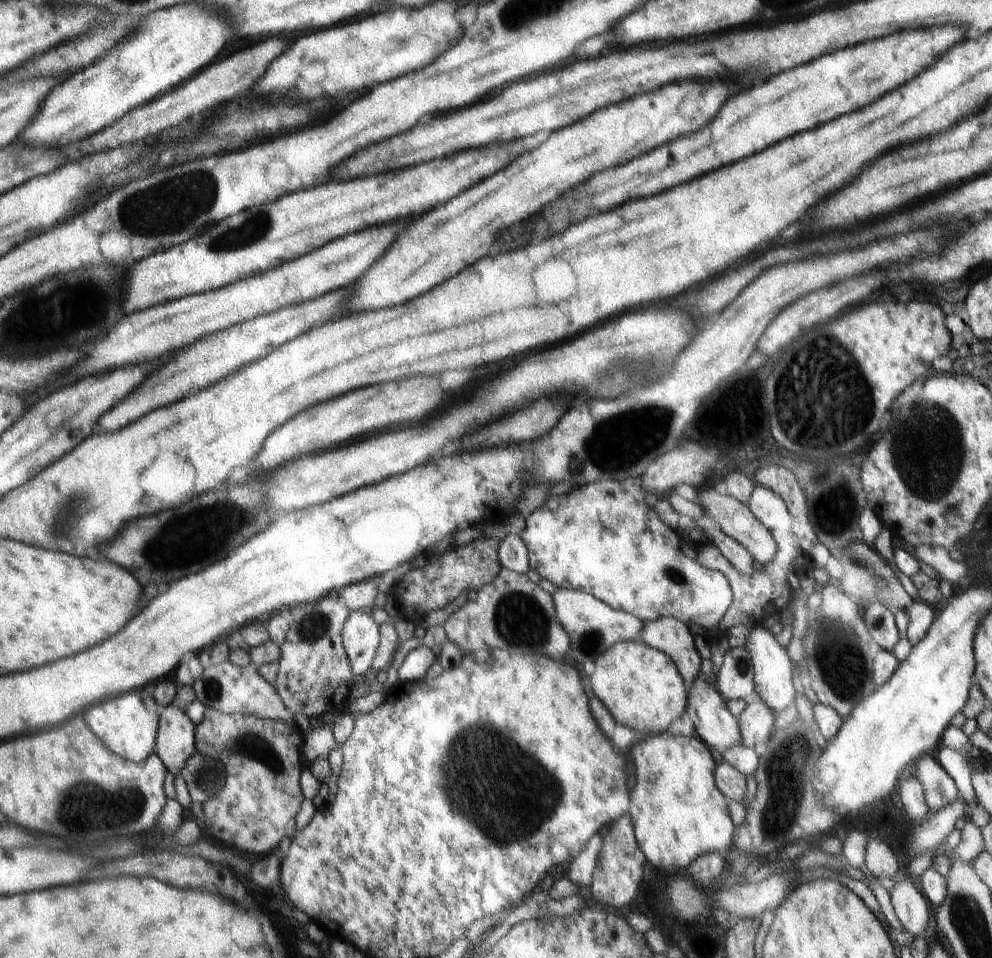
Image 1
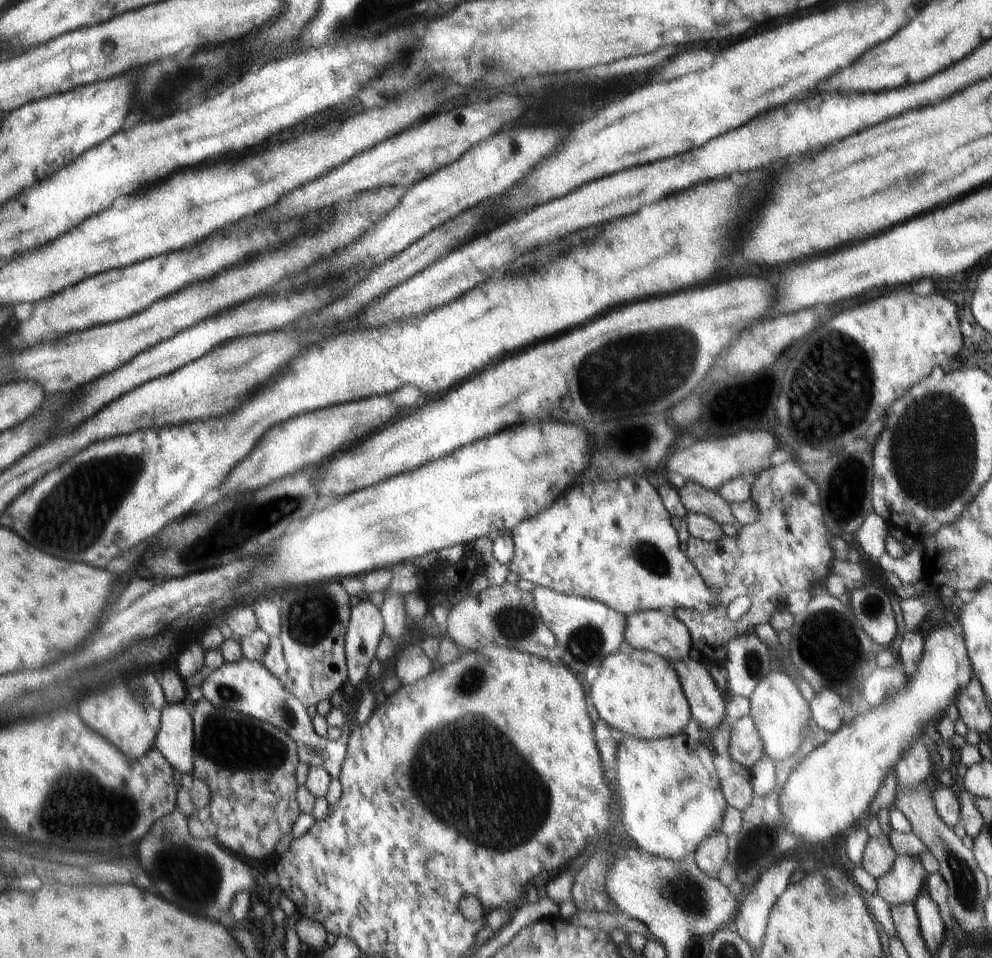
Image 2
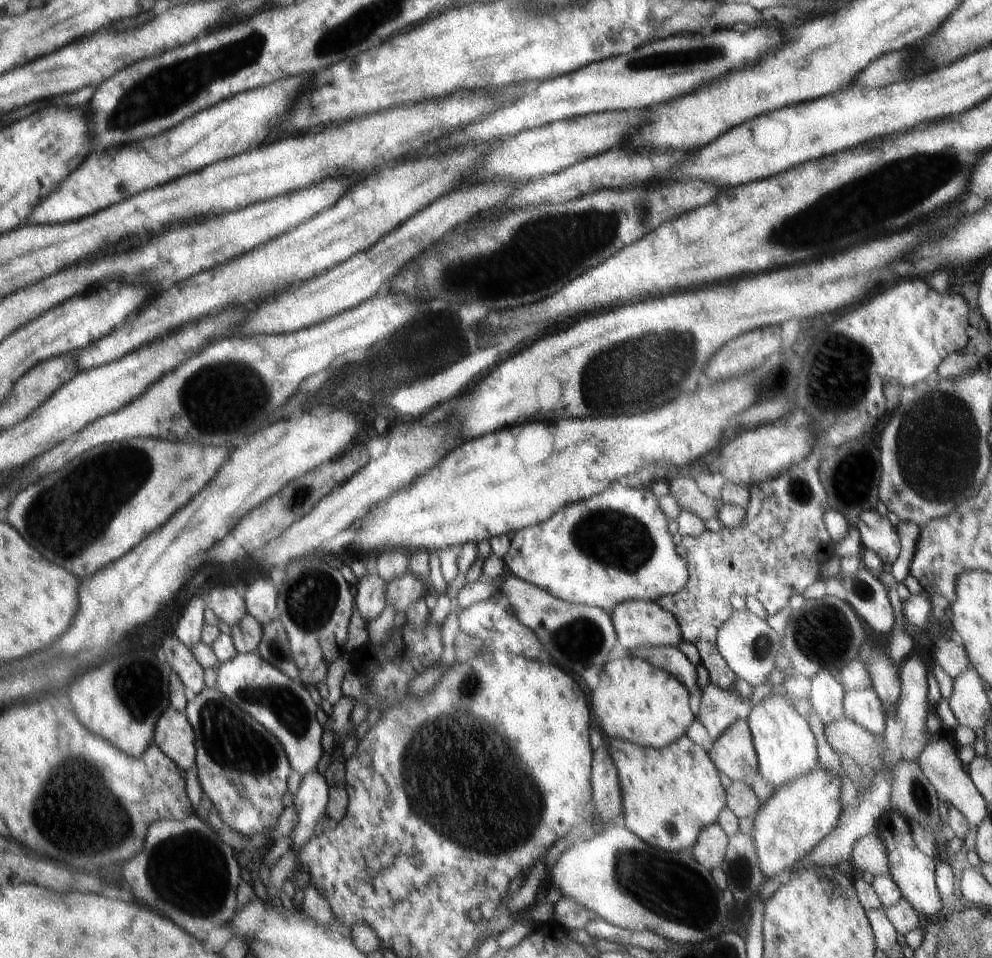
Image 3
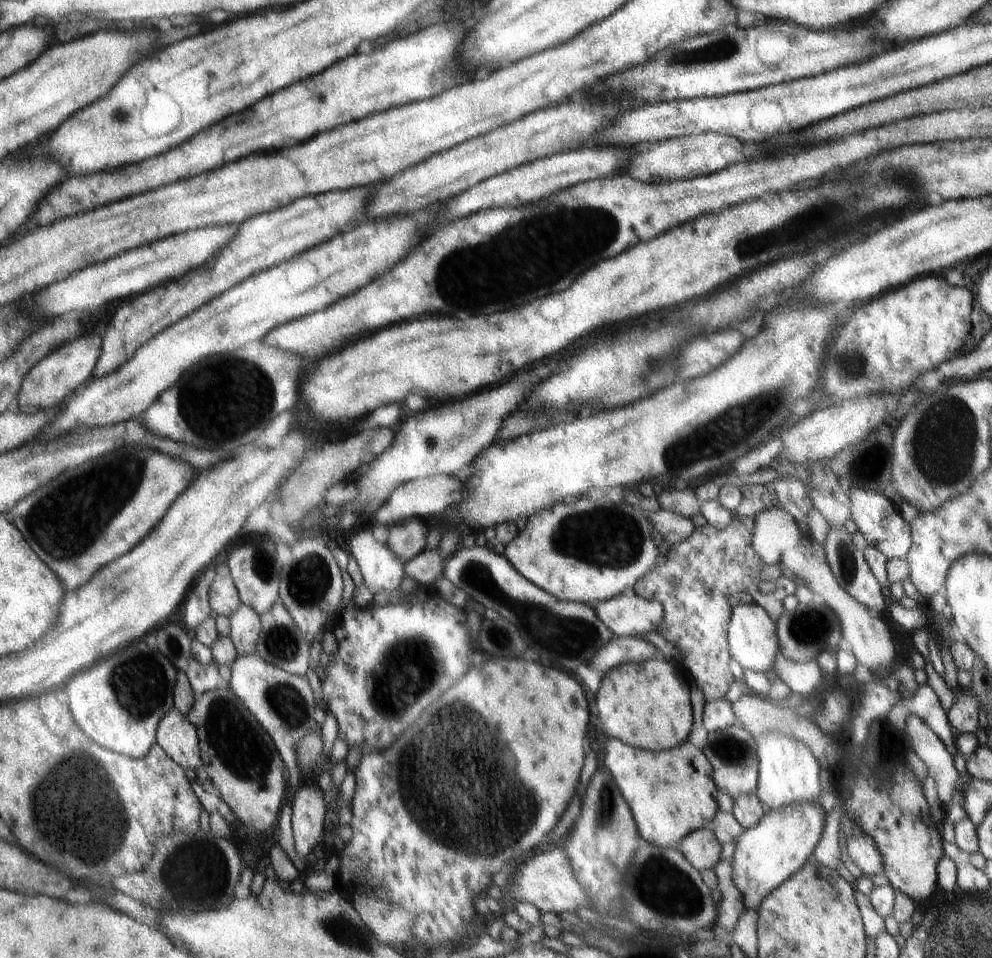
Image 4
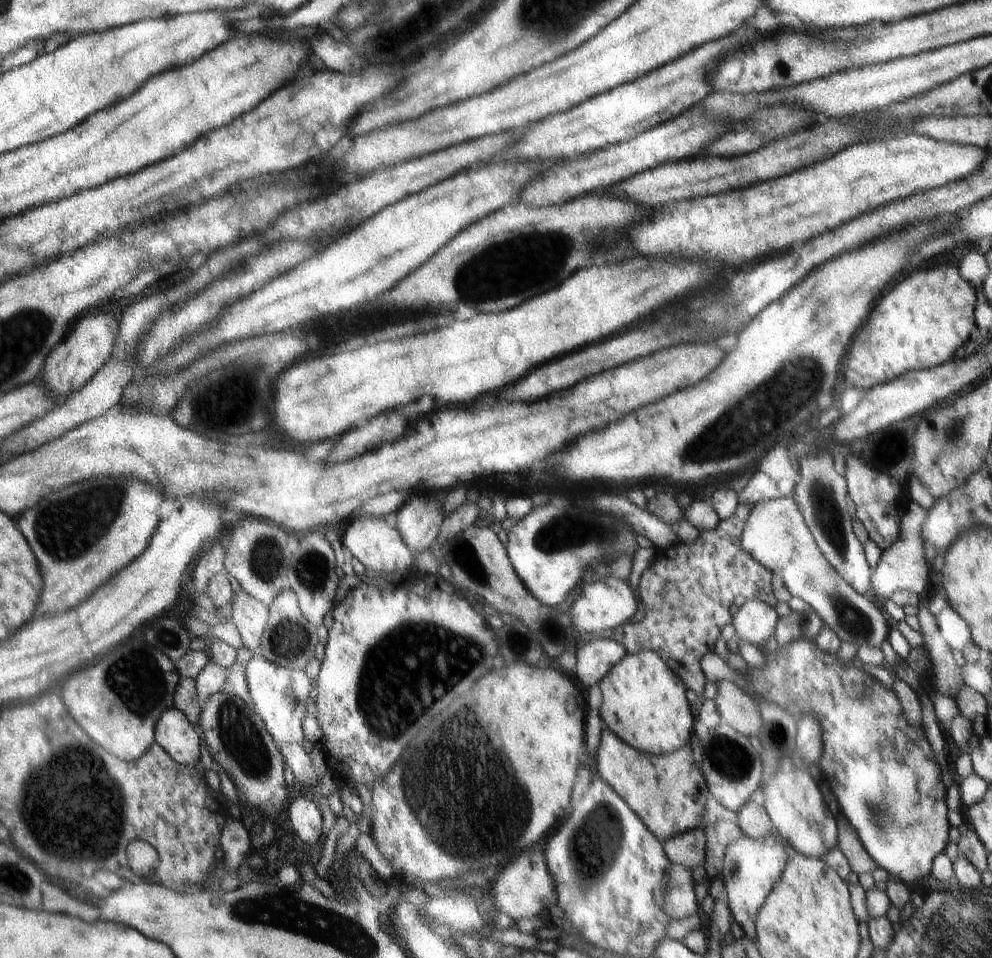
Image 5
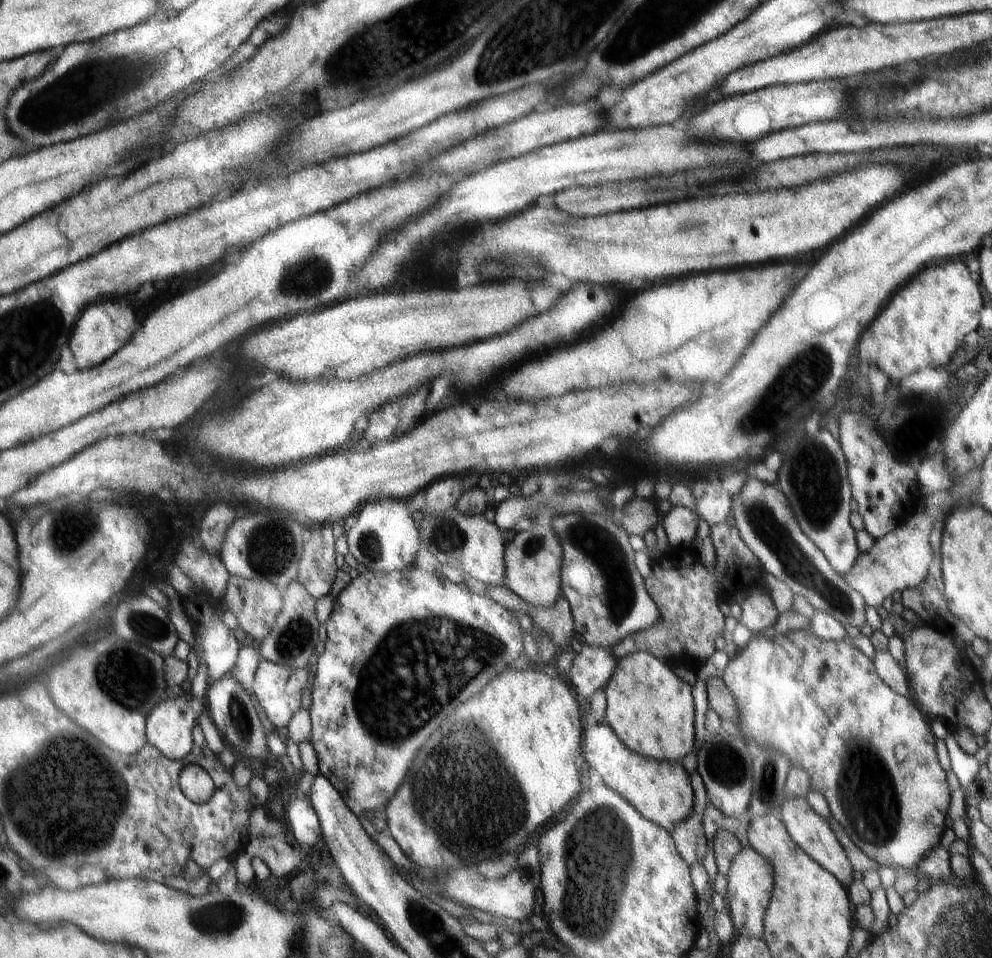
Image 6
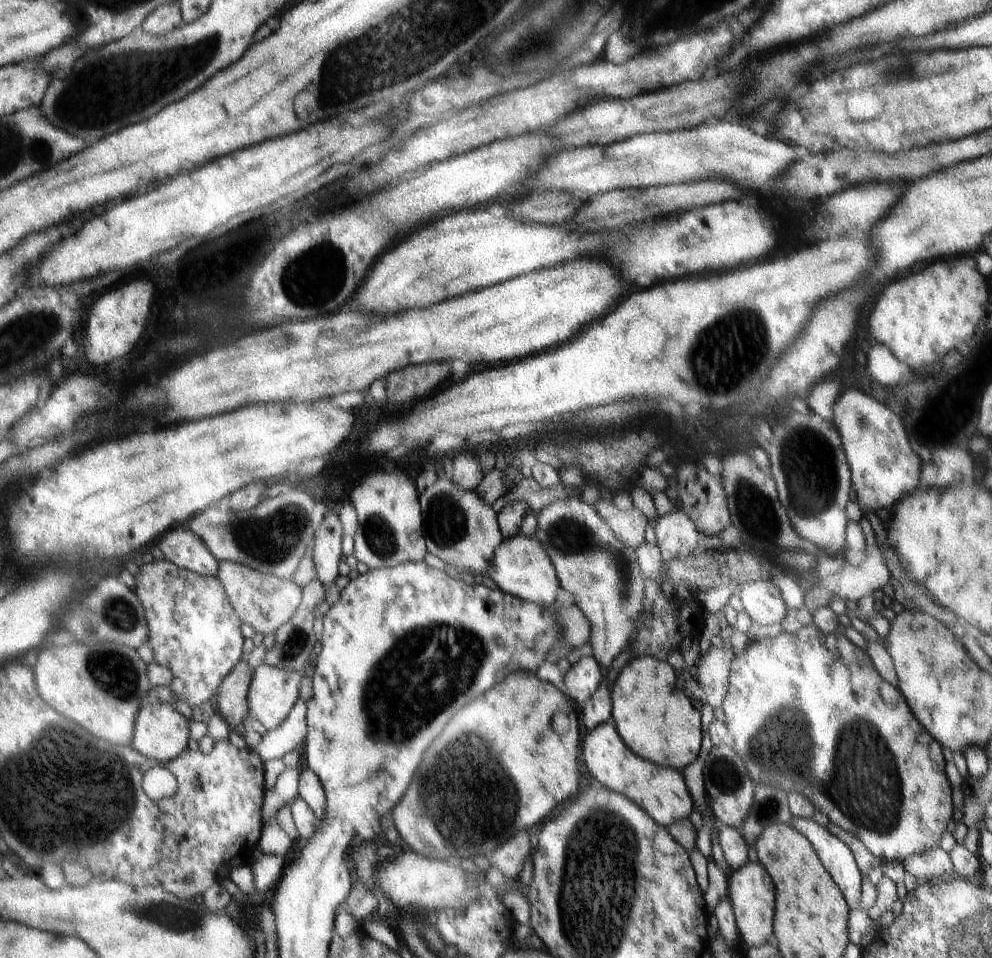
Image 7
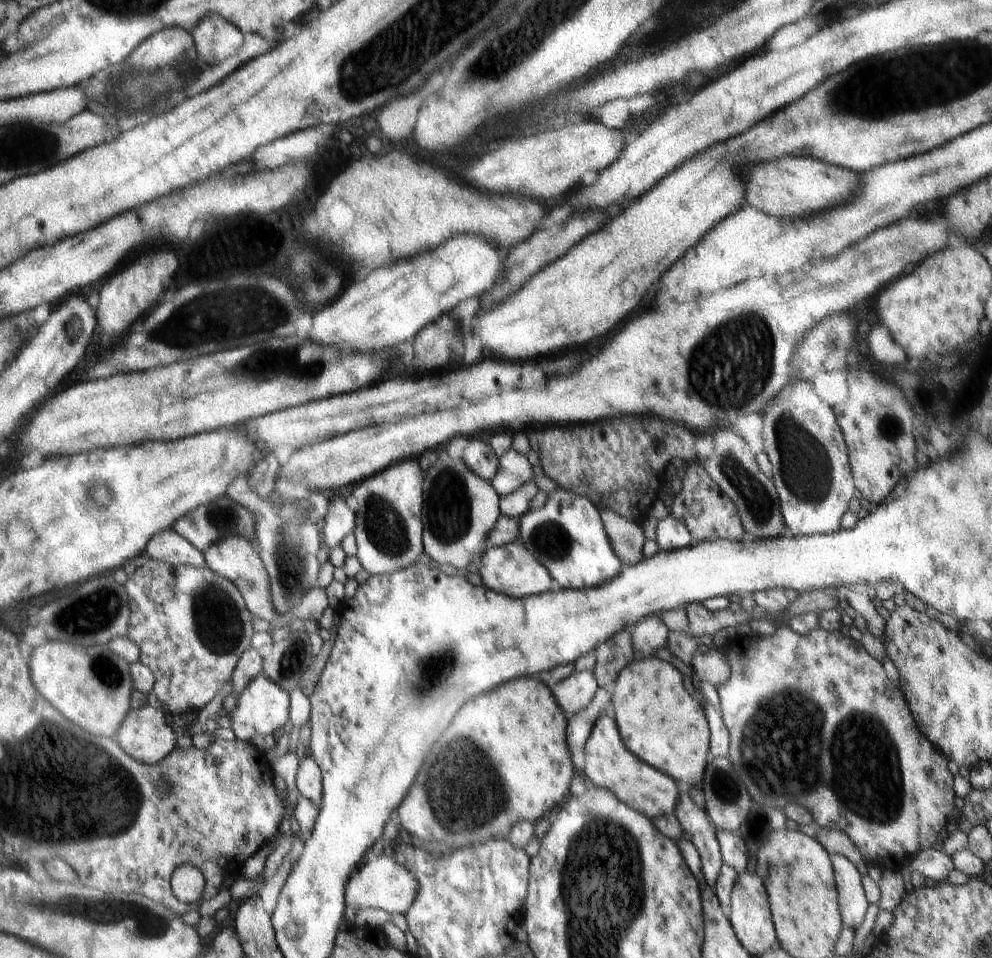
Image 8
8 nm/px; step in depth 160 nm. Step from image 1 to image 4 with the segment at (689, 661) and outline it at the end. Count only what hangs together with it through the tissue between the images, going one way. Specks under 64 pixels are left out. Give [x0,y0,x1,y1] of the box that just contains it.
[594,596,664,637]

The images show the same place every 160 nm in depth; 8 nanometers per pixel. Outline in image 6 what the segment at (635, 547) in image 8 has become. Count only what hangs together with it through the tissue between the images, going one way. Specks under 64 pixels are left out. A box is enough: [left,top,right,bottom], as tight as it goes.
[616,496,659,537]

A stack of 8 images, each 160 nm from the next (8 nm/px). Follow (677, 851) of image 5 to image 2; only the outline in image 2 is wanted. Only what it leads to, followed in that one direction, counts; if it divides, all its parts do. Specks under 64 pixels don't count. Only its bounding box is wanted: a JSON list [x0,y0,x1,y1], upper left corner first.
[693,830,729,877]

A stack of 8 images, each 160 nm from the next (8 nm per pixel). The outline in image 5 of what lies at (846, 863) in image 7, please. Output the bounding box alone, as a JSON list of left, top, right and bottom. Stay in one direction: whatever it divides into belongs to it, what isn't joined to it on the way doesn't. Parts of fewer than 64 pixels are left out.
[757,758,837,859]

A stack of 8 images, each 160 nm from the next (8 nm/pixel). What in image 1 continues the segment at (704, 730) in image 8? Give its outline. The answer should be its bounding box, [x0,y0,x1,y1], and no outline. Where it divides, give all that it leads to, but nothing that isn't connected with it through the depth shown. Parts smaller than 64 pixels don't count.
[590,640,688,735]

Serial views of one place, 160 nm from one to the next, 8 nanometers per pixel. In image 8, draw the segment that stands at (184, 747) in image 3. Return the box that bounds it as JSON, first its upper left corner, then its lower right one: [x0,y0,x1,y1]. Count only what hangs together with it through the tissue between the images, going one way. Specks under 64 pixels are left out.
[113,704,176,765]

